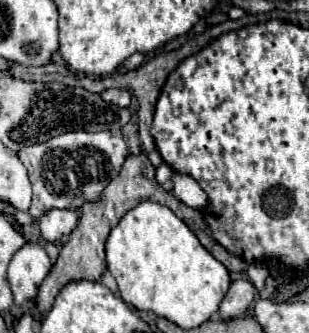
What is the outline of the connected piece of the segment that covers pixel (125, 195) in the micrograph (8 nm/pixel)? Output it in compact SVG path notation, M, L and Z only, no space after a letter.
M130 153L120 169L120 173L106 185L106 189L100 193L100 197L96 201L88 201L82 205L80 209L80 219L78 219L78 225L76 229L72 231L68 243L64 243L60 255L58 255L58 261L54 263L54 267L50 269L48 277L42 281L40 285L40 291L38 291L38 299L36 299L36 311L40 311L42 315L48 313L48 307L52 307L52 299L60 293L60 289L64 285L68 285L70 281L76 281L76 279L92 279L92 281L98 281L100 275L104 273L106 269L106 261L104 261L104 243L106 243L106 237L108 233L112 231L112 227L116 227L116 223L122 219L122 215L126 211L130 211L132 207L136 207L136 203L144 201L144 199L156 199L158 203L166 203L188 227L190 231L200 239L200 243L210 251L212 257L216 257L230 273L242 273L242 277L246 277L246 263L236 257L236 255L230 255L224 247L220 247L218 243L214 243L206 231L206 223L202 219L202 213L198 209L192 209L188 205L184 205L182 201L178 201L176 197L172 197L172 193L164 191L160 185L156 185L154 181L154 167L148 159L146 153Z

